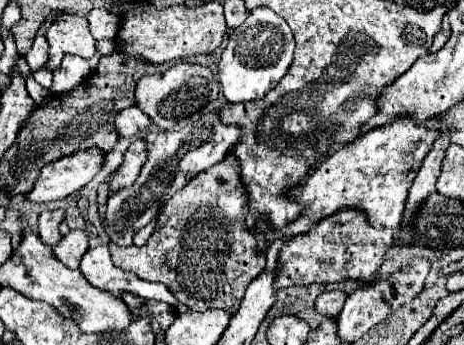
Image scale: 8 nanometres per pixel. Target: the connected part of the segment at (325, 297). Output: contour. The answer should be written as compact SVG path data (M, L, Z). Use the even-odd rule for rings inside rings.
M328 291L328 293L322 293L318 299L316 299L316 311L324 317L336 317L346 301L346 293L342 291Z

